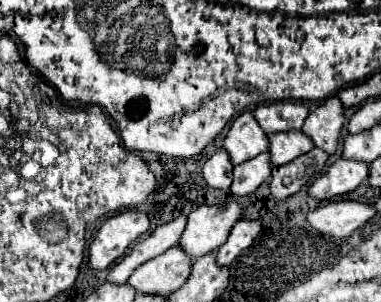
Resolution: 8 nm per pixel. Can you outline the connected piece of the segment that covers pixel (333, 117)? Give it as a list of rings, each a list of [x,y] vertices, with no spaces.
[[[331,97],[331,99],[325,99],[315,111],[309,113],[301,129],[315,143],[315,147],[331,155],[337,149],[337,139],[339,139],[343,121],[345,117],[343,117],[341,101],[337,97]]]

